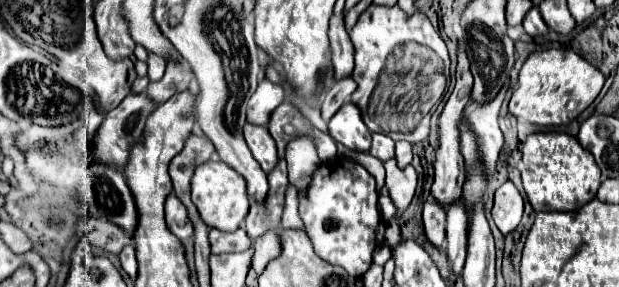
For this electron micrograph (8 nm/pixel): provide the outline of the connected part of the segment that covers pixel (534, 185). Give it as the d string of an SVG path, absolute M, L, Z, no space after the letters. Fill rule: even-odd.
M556 131L532 133L522 143L522 153L522 185L536 213L576 211L596 197L596 191L600 187L600 167L576 137Z

